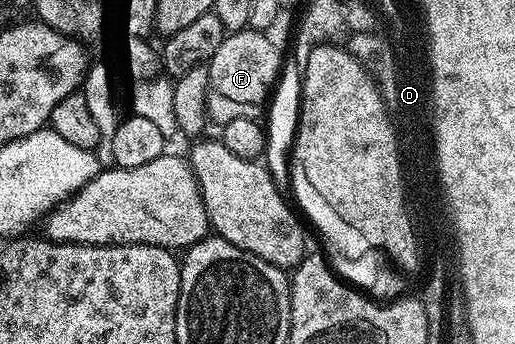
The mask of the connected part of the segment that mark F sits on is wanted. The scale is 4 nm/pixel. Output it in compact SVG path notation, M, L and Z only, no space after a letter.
M246 29L226 34L219 49L207 63L209 69L209 117L217 125L239 117L260 120L274 92L283 66L276 43L261 29Z

